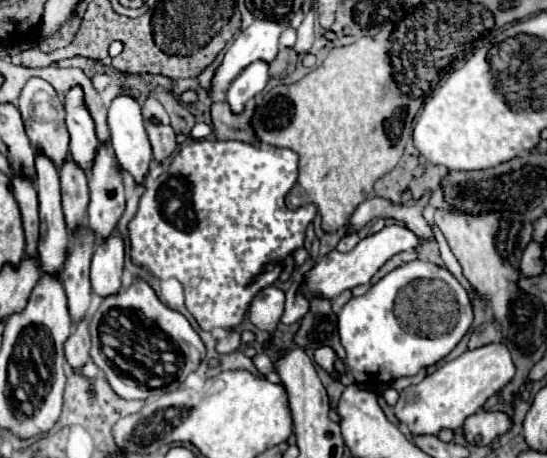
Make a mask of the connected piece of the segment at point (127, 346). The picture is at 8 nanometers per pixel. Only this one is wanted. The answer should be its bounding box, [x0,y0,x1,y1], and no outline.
[90,278,206,400]

